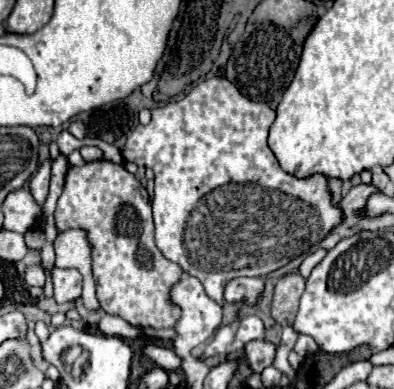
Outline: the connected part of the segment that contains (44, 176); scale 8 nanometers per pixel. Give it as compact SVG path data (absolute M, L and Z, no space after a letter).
M44 161L30 181L30 191L32 191L34 199L38 201L38 205L42 205L42 201L46 201L48 183L50 183L50 161Z

